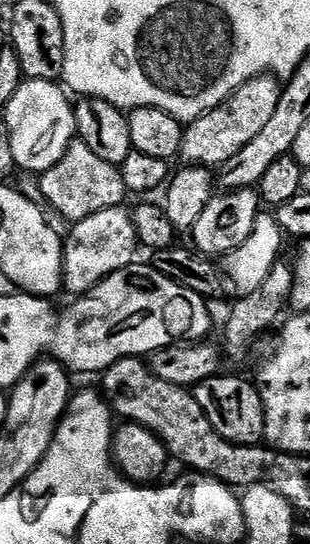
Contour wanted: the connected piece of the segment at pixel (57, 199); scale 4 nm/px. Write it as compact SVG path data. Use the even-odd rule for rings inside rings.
M73 141L62 154L62 159L53 168L46 169L38 179L42 189L42 197L47 206L52 206L69 224L80 223L86 217L94 217L94 213L102 213L111 207L119 207L129 198L126 181L122 181L122 173L117 164L102 161L90 145Z

